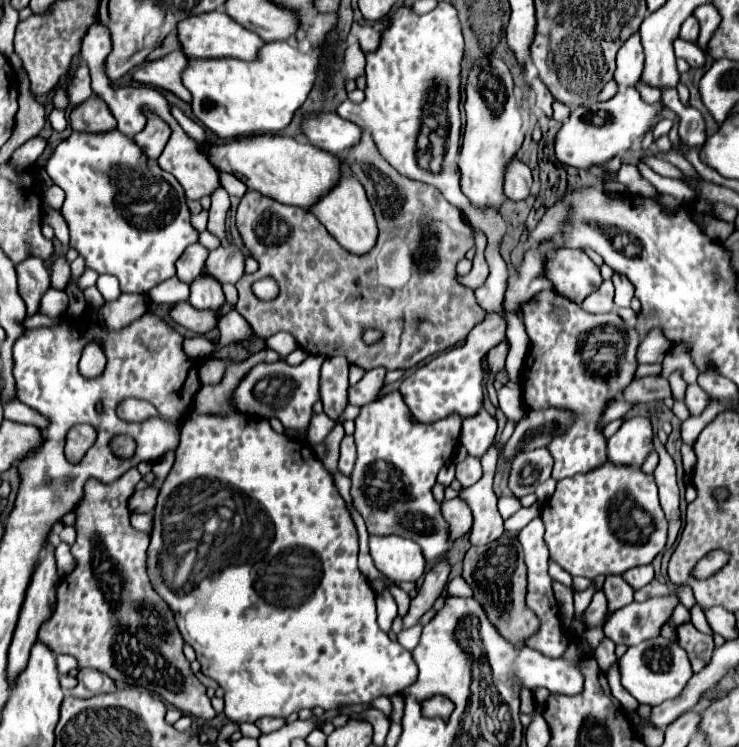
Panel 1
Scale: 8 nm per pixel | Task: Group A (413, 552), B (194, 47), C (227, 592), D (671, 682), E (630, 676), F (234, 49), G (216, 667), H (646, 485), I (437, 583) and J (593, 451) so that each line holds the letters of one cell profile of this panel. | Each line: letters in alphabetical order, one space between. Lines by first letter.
A
B F
C G
D E
H
I
J

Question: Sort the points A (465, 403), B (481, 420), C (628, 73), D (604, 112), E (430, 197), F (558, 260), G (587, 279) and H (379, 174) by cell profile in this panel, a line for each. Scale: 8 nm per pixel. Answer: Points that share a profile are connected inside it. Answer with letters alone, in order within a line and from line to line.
A
B
C
D
E H
F G

